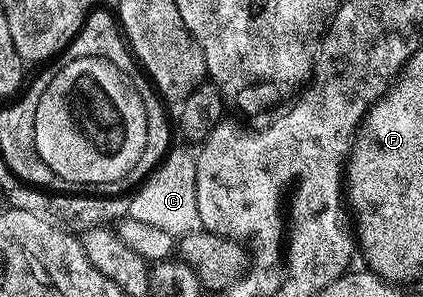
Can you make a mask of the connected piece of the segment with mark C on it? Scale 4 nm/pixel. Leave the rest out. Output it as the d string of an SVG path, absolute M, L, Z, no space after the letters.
M168 150L167 157L159 163L148 178L130 195L130 218L142 220L153 228L162 228L165 232L182 236L197 234L203 230L201 212L197 212L197 172L195 154L192 151Z

